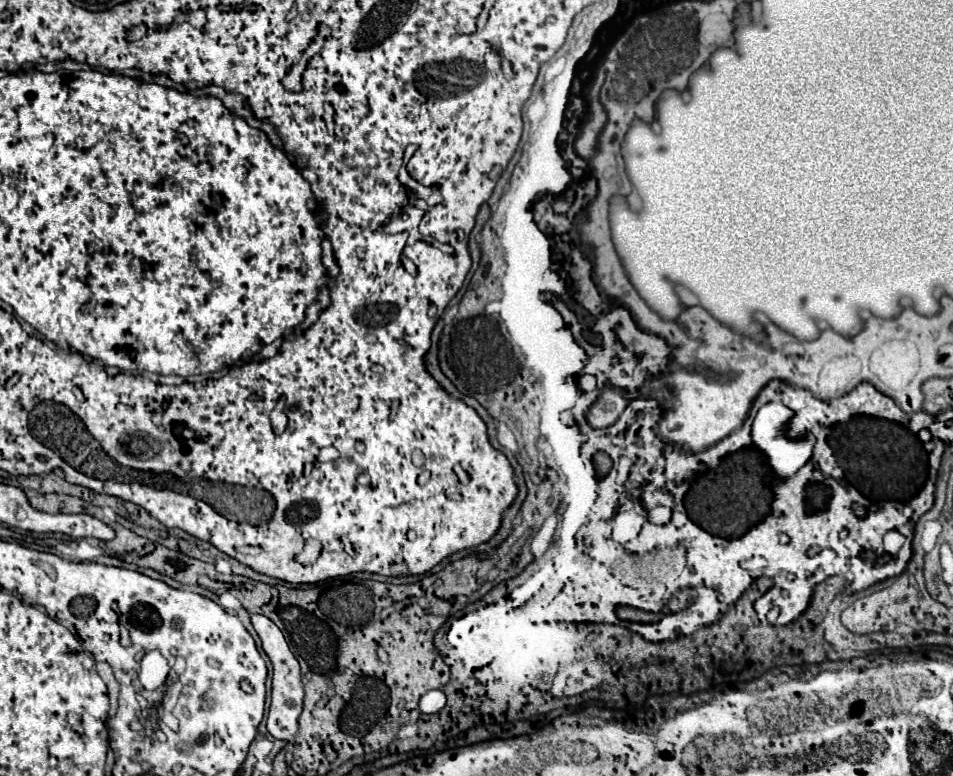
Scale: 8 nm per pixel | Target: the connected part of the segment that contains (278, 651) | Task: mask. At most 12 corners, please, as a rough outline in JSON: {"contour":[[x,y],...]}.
{"contour":[[252,615],[272,663],[268,733],[298,731],[304,687],[300,665],[282,631]]}

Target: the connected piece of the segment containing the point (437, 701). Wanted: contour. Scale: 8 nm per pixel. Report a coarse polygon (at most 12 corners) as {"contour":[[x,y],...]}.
{"contour":[[428,691],[420,699],[420,711],[438,713],[446,705],[442,691]]}

